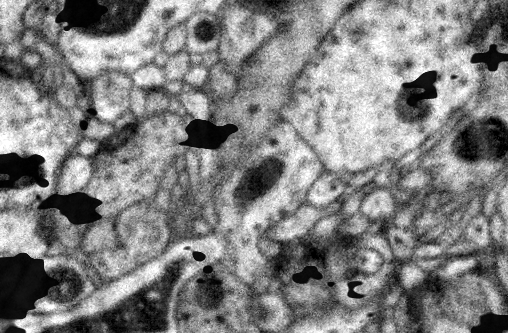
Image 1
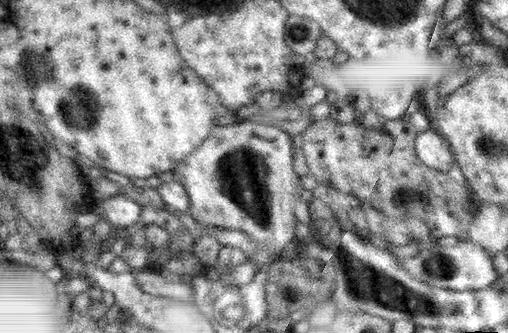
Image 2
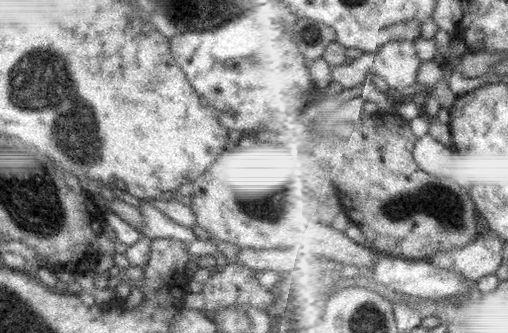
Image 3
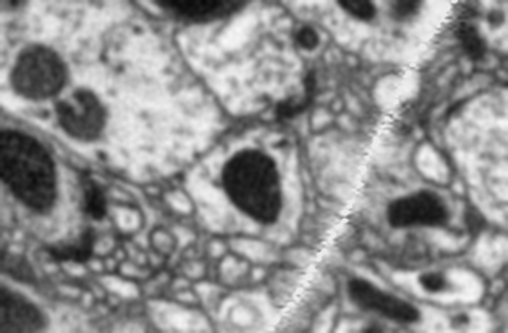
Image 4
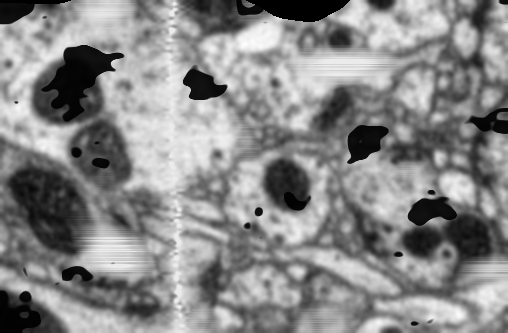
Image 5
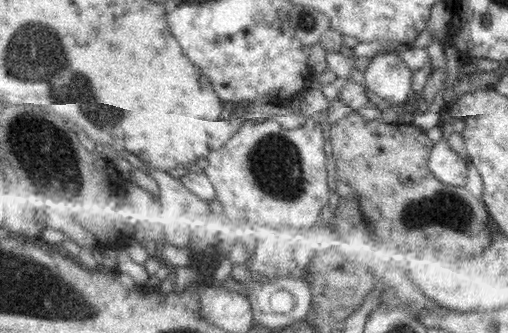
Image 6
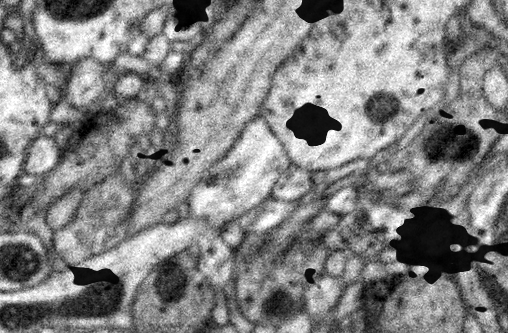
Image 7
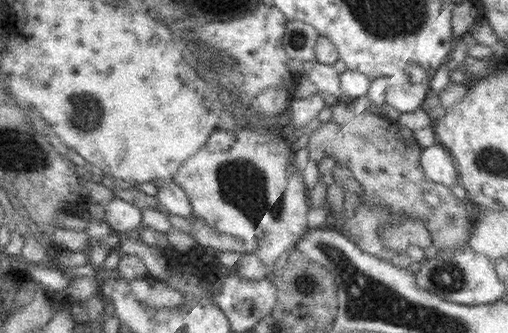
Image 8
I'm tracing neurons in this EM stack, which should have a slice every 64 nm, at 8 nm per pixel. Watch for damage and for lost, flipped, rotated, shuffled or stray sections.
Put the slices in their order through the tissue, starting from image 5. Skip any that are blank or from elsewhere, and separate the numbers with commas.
5, 3, 6, 4, 2, 8, 1, 7

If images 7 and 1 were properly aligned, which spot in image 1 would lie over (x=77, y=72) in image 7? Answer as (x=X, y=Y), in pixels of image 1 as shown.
(x=102, y=90)

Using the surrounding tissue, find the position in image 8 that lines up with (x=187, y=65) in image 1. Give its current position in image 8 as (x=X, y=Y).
(x=313, y=73)

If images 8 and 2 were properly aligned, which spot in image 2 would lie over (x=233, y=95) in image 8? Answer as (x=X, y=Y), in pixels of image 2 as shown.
(x=232, y=89)

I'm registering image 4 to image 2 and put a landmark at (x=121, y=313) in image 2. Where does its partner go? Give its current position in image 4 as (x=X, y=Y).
(x=125, y=318)

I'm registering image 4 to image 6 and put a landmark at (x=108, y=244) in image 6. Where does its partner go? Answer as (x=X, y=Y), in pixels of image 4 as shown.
(x=69, y=259)

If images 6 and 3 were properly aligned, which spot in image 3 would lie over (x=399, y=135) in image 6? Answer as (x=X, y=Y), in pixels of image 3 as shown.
(x=382, y=125)

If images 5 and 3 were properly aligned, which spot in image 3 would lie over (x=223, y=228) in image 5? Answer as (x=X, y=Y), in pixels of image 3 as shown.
(x=196, y=231)

